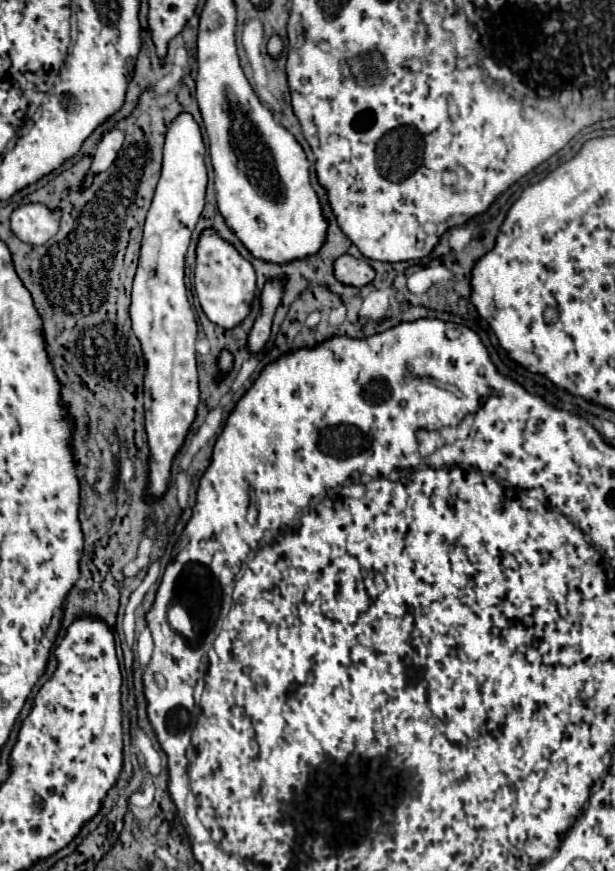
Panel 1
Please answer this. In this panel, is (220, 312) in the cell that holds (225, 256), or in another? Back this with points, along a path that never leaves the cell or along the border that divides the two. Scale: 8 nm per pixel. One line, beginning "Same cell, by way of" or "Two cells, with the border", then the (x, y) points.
Same cell, by way of (229, 284)

